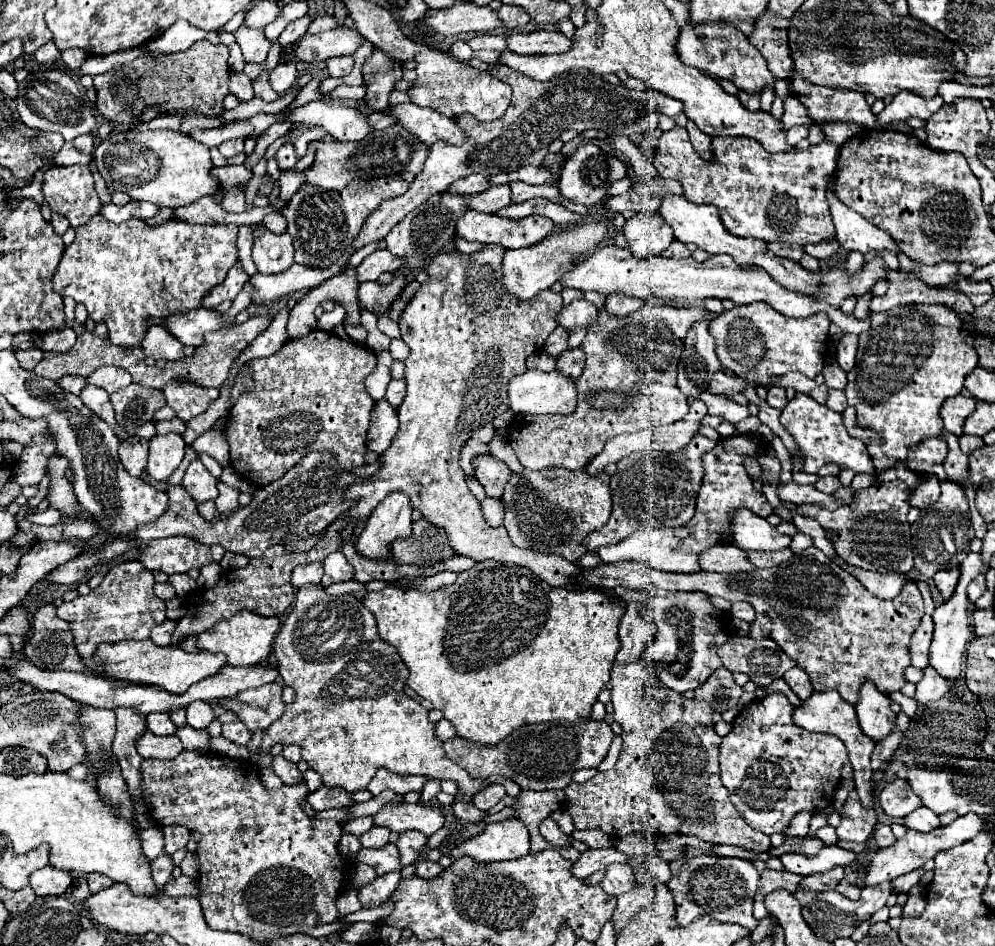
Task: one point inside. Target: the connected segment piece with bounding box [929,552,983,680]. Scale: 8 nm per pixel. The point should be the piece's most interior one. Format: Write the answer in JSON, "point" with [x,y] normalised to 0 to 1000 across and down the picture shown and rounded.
{"point":[958,666]}

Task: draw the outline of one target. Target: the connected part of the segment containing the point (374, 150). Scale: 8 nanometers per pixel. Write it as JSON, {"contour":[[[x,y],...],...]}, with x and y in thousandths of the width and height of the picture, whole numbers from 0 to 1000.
{"contour":[[[397,131],[367,144],[363,150],[311,150],[311,156],[317,156],[317,169],[305,180],[305,197],[321,197],[325,201],[345,201],[355,188],[381,188],[403,182],[419,184],[431,163],[415,142]]]}

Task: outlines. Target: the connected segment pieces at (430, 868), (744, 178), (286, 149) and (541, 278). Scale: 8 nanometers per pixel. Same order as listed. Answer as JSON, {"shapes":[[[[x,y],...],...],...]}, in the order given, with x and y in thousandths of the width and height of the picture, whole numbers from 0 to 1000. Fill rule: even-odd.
{"shapes":[[[[431,909],[419,911],[417,918],[419,918],[419,926],[425,930],[435,930],[435,928],[443,926],[443,922],[445,922],[445,918],[439,911],[431,911]]],[[[678,133],[672,140],[664,142],[662,156],[656,165],[656,175],[664,188],[678,188],[684,192],[688,207],[701,211],[701,216],[717,216],[723,222],[723,230],[731,245],[743,252],[765,252],[771,256],[797,256],[797,258],[821,258],[825,254],[839,252],[839,239],[835,233],[833,216],[829,209],[831,188],[839,182],[841,163],[845,154],[837,150],[825,150],[813,154],[811,159],[797,159],[785,163],[773,163],[757,146],[715,146],[715,169],[707,169],[692,148],[692,140],[684,133]],[[791,228],[799,228],[797,235]]],[[[286,150],[280,159],[278,159],[278,173],[280,173],[280,178],[282,180],[288,180],[288,178],[294,178],[298,171],[301,171],[301,167],[298,167],[298,163],[296,163],[296,154],[294,154],[294,150]]],[[[598,230],[598,233],[586,235],[586,239],[554,247],[552,252],[548,252],[548,258],[538,258],[538,260],[522,262],[522,264],[510,264],[504,277],[506,281],[504,300],[508,309],[522,317],[534,317],[544,307],[554,304],[564,294],[564,290],[574,283],[578,275],[588,273],[592,266],[600,262],[600,258],[610,247],[610,241],[612,241],[610,235],[606,235],[604,230]]]]}

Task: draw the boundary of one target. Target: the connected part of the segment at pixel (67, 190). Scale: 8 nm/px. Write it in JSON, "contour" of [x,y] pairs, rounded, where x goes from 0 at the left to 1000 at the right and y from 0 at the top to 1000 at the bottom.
{"contour":[[[53,175],[43,186],[43,205],[51,222],[69,230],[71,239],[85,237],[104,218],[87,175]]]}

